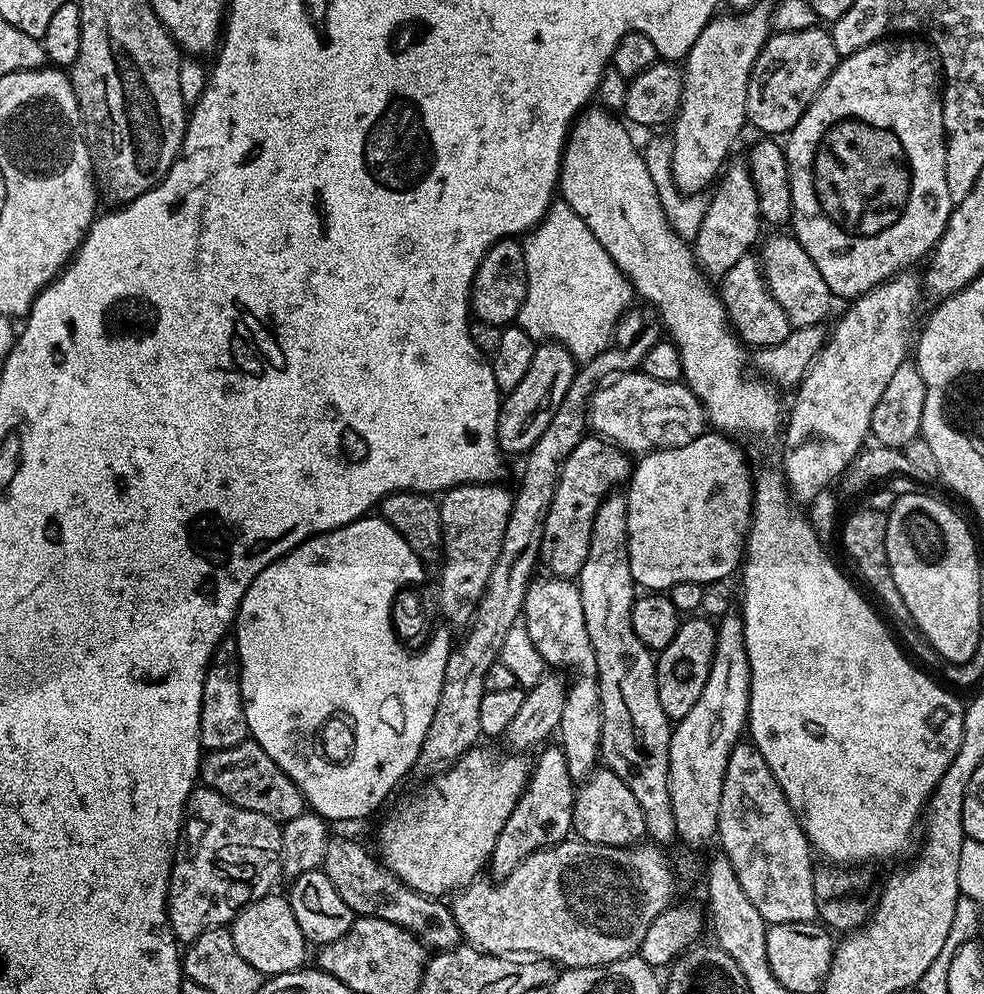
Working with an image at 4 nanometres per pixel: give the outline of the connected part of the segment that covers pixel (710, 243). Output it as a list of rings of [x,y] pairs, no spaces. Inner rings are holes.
[[[747,163],[731,164],[723,169],[718,183],[711,189],[712,200],[710,196],[704,209],[702,226],[698,228],[694,241],[696,263],[699,264],[701,272],[709,278],[724,276],[726,270],[730,270],[730,266],[738,262],[738,258],[753,251],[752,243],[761,239],[762,221],[752,175],[748,173]]]

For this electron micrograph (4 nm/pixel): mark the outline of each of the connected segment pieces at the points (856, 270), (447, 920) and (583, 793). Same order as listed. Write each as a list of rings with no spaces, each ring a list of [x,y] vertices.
[[[885,38],[877,40],[875,44],[866,46],[862,50],[858,50],[854,54],[843,57],[840,63],[836,65],[835,70],[830,74],[830,78],[822,86],[822,90],[810,102],[810,106],[802,114],[802,118],[798,118],[798,122],[787,133],[786,141],[783,145],[784,157],[788,163],[788,177],[790,178],[790,198],[792,199],[792,219],[790,221],[791,235],[795,236],[796,241],[802,246],[802,250],[806,250],[806,254],[810,254],[810,262],[814,262],[814,266],[818,266],[818,274],[822,274],[822,278],[826,282],[826,286],[832,291],[833,297],[848,296],[847,298],[855,298],[863,296],[869,292],[871,288],[877,288],[878,285],[884,284],[893,276],[900,275],[901,272],[911,269],[912,264],[916,264],[920,259],[923,261],[925,257],[931,253],[932,249],[940,240],[940,235],[944,233],[944,227],[948,224],[948,219],[954,207],[950,198],[950,190],[946,186],[946,150],[948,142],[944,135],[944,97],[942,95],[942,69],[940,67],[940,54],[932,47],[931,43],[925,42],[920,38]]]
[[[329,839],[322,871],[330,878],[330,882],[334,882],[338,894],[342,894],[342,902],[346,902],[356,916],[373,916],[394,922],[394,926],[402,926],[414,934],[429,950],[447,950],[461,943],[458,922],[443,899],[424,896],[406,886],[358,841]]]
[[[600,766],[592,772],[583,786],[575,789],[572,801],[572,832],[588,844],[627,848],[645,839],[646,822],[634,794],[630,794],[630,786],[626,786],[626,782],[618,778],[618,774]]]

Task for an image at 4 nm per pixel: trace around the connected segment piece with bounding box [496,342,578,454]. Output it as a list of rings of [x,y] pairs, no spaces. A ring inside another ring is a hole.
[[[537,343],[530,370],[526,370],[522,382],[518,382],[518,386],[514,386],[514,390],[503,397],[500,405],[496,441],[500,443],[501,453],[527,454],[531,450],[534,442],[542,438],[542,430],[550,426],[550,418],[554,418],[566,390],[570,390],[570,382],[574,382],[577,371],[578,363],[564,344]]]

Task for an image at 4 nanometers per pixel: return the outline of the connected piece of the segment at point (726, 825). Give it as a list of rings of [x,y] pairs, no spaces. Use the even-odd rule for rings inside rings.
[[[741,742],[732,747],[722,782],[722,802],[718,806],[716,830],[718,841],[720,840],[721,846],[724,847],[721,848],[723,855],[727,856],[734,866],[734,874],[738,874],[738,882],[742,890],[746,890],[746,898],[754,902],[754,910],[762,914],[765,924],[769,926],[790,922],[811,924],[817,919],[812,881],[813,853],[810,851],[808,835],[804,833],[795,812],[786,802],[774,774],[770,774],[770,766],[766,766],[766,758],[762,758],[756,745],[751,742]]]

